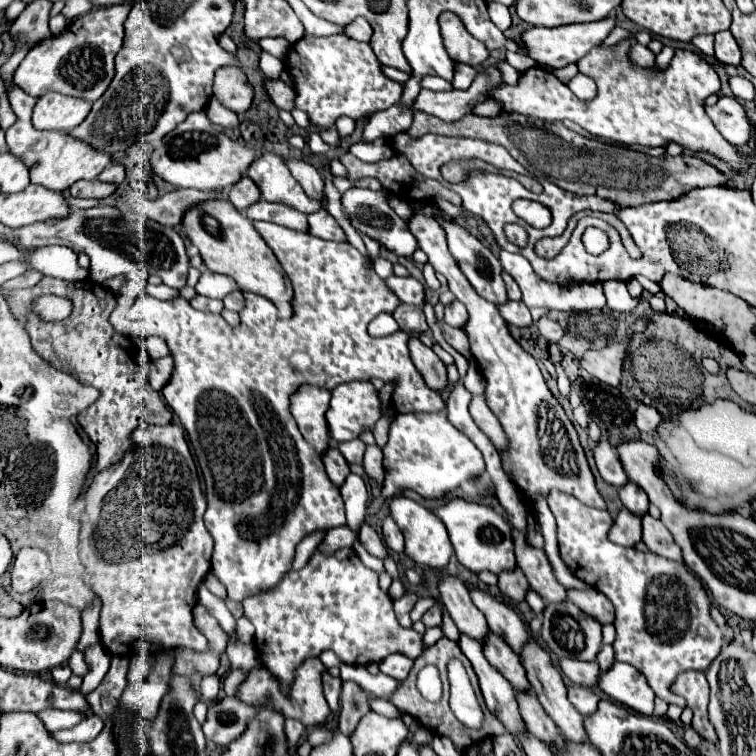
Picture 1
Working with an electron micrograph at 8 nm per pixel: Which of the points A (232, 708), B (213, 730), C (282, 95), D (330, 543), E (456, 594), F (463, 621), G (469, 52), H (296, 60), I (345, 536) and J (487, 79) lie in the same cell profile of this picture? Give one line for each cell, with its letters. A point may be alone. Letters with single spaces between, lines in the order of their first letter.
A B
C
D I
E F
G
H
J

